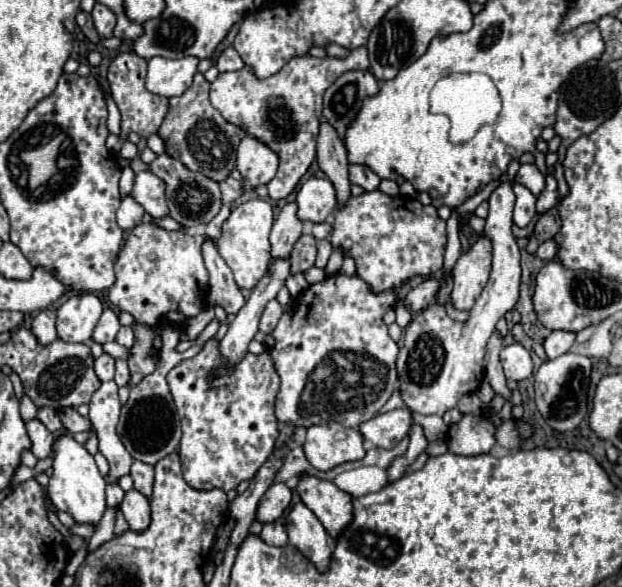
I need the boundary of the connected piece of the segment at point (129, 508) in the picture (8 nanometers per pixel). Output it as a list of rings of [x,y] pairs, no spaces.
[[[129,489],[123,497],[123,503],[119,505],[119,509],[123,511],[129,529],[133,531],[145,531],[145,527],[149,527],[151,523],[151,511],[149,511],[149,499],[145,495],[141,495],[137,489]]]

